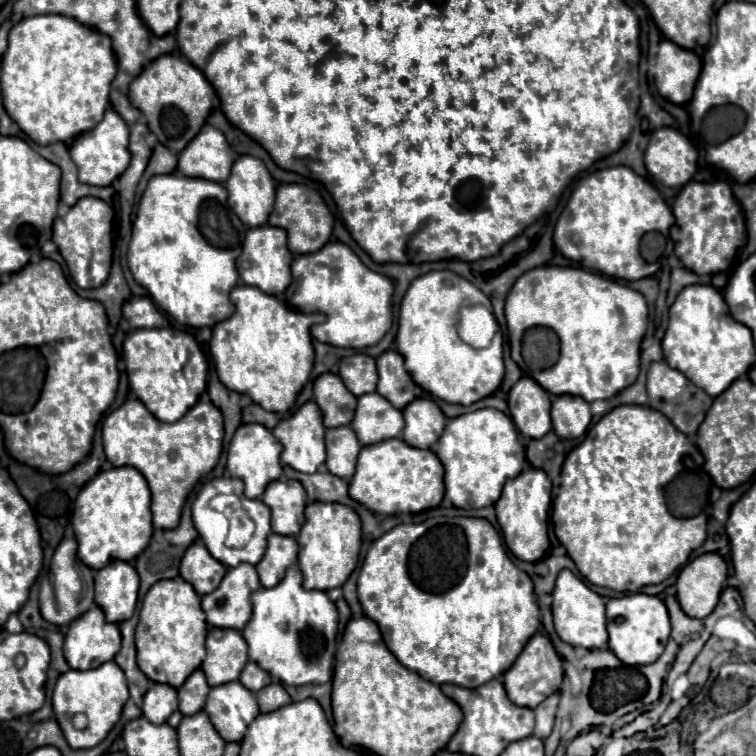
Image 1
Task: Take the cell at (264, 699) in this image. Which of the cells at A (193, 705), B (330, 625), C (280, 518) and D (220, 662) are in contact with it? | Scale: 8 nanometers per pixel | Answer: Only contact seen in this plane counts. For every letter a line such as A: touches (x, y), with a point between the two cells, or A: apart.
A: apart
B: touches (279, 681)
C: apart
D: apart

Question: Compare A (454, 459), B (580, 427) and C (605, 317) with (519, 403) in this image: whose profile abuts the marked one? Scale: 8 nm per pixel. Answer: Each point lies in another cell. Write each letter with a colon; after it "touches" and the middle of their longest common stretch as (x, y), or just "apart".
A: touches (514, 425)
B: touches (550, 413)
C: touches (539, 384)

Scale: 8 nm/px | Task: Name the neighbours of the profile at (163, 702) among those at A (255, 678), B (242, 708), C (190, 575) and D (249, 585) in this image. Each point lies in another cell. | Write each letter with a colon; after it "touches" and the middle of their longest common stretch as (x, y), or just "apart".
A: apart
B: apart
C: apart
D: apart

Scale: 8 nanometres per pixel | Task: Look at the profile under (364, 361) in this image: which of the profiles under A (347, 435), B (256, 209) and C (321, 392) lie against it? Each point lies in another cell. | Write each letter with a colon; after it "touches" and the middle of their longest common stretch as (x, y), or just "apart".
A: apart
B: apart
C: touches (346, 386)

